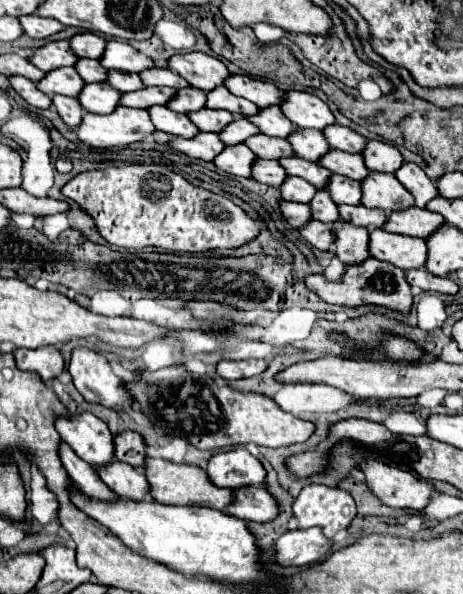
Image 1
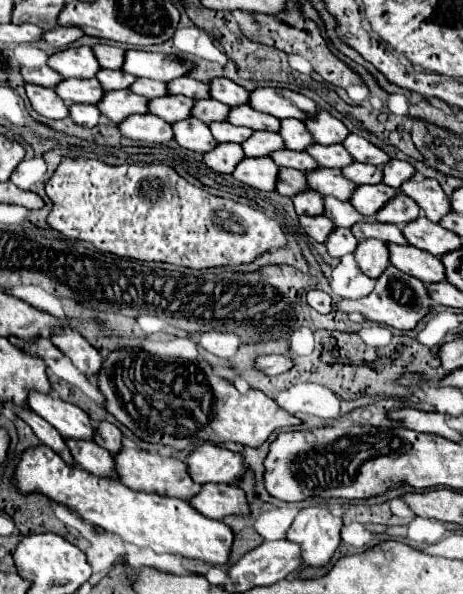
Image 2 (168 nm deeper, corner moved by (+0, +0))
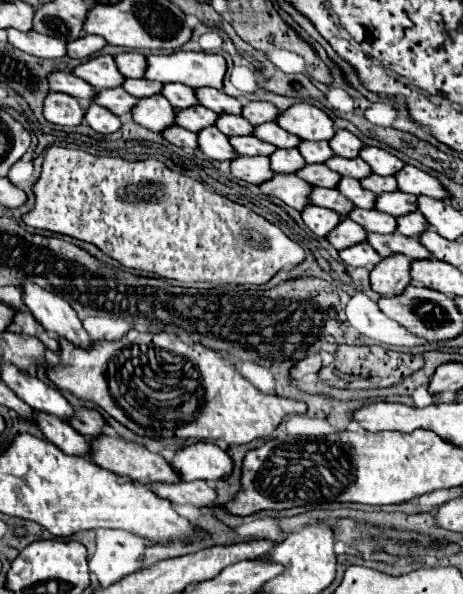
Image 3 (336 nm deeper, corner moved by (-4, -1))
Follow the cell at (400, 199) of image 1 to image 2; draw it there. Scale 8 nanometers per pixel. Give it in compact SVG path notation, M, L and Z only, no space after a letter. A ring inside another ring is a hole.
M398 193L392 201L388 201L384 205L384 209L380 209L376 213L376 221L400 225L400 227L414 221L414 219L418 219L418 217L420 217L418 205L410 197L406 197L404 193Z

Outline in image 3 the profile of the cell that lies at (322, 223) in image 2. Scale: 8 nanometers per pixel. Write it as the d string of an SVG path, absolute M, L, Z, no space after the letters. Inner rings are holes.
M342 220L328 236L326 240L336 248L336 250L342 250L342 248L348 248L348 246L354 246L358 242L364 242L366 240L366 230L352 222L352 220Z

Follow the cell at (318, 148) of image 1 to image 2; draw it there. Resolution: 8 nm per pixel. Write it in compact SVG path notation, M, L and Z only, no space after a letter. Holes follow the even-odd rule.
M310 145L308 147L308 153L318 161L320 167L338 167L342 169L344 165L350 165L354 163L352 161L352 155L344 149L344 145Z

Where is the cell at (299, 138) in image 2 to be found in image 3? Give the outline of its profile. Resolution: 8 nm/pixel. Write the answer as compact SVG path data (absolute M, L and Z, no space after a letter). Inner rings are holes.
M300 140L298 150L300 150L302 158L304 158L308 164L314 164L314 162L326 162L330 156L334 156L326 140L320 140L320 142Z

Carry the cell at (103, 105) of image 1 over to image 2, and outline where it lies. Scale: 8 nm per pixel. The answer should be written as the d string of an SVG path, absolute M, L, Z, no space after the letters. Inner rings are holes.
M130 89L122 91L108 91L104 99L98 103L98 109L114 123L126 121L130 115L144 115L148 113L148 97L140 97Z

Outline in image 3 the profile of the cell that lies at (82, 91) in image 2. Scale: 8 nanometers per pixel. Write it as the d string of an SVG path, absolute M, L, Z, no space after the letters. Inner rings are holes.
M106 88L106 90L98 90L96 96L92 98L92 102L108 108L116 116L122 116L122 114L130 112L130 108L136 104L136 98L132 98L122 88Z

